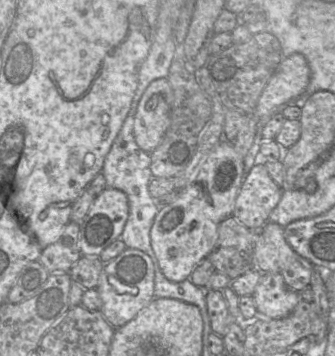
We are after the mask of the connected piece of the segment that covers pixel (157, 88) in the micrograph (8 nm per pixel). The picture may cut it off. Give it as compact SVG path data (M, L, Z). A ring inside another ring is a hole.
M167 78L152 81L142 94L134 118L133 133L138 146L151 153L170 125L173 90Z

